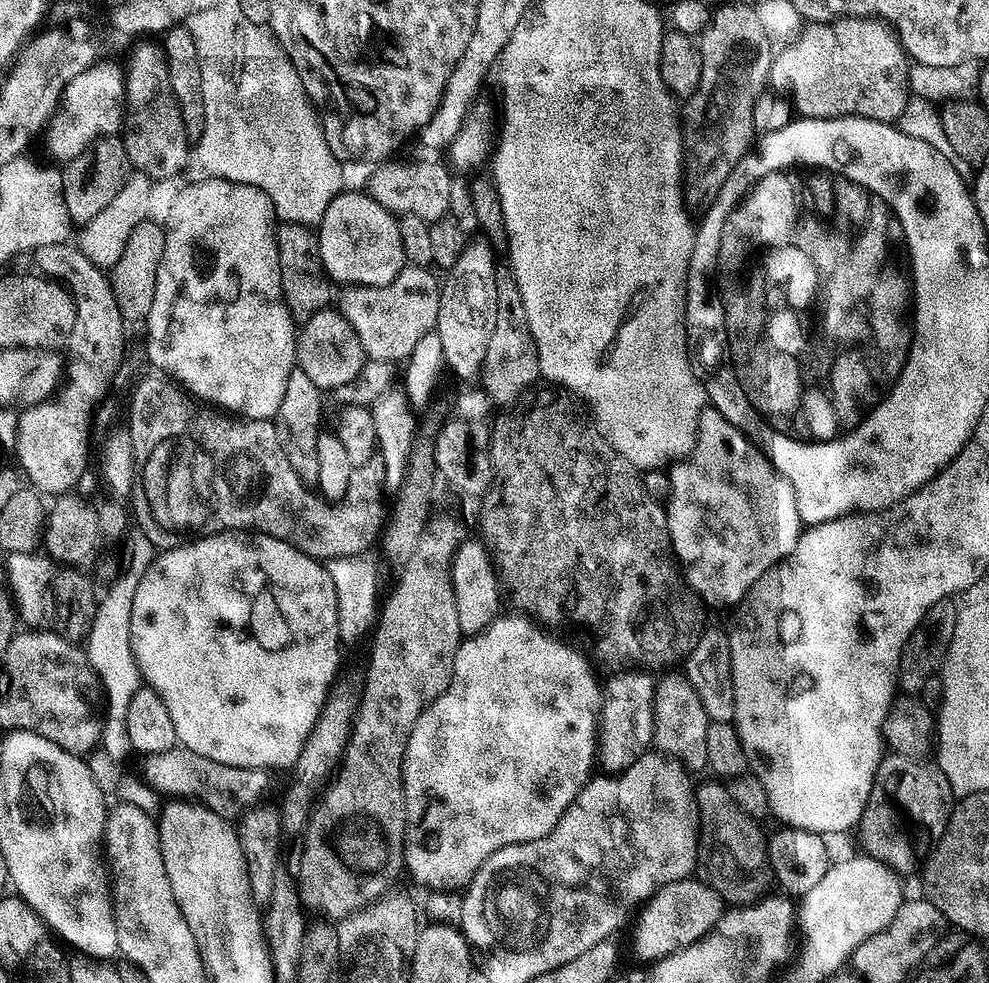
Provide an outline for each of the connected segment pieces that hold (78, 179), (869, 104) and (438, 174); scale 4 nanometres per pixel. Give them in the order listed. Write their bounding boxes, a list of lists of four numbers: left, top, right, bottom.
[[63,135,129,226],[768,18,909,124],[366,160,452,223]]

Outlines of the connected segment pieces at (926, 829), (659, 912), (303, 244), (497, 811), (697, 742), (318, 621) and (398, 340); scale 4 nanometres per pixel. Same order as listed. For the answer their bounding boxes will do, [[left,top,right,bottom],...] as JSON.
[[858,755,954,874],[636,878,726,962],[276,223,334,322],[404,614,602,892],[654,674,710,773],[130,532,342,769],[338,266,442,361]]

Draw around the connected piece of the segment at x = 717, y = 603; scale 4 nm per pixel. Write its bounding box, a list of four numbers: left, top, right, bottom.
[666,406,802,609]

